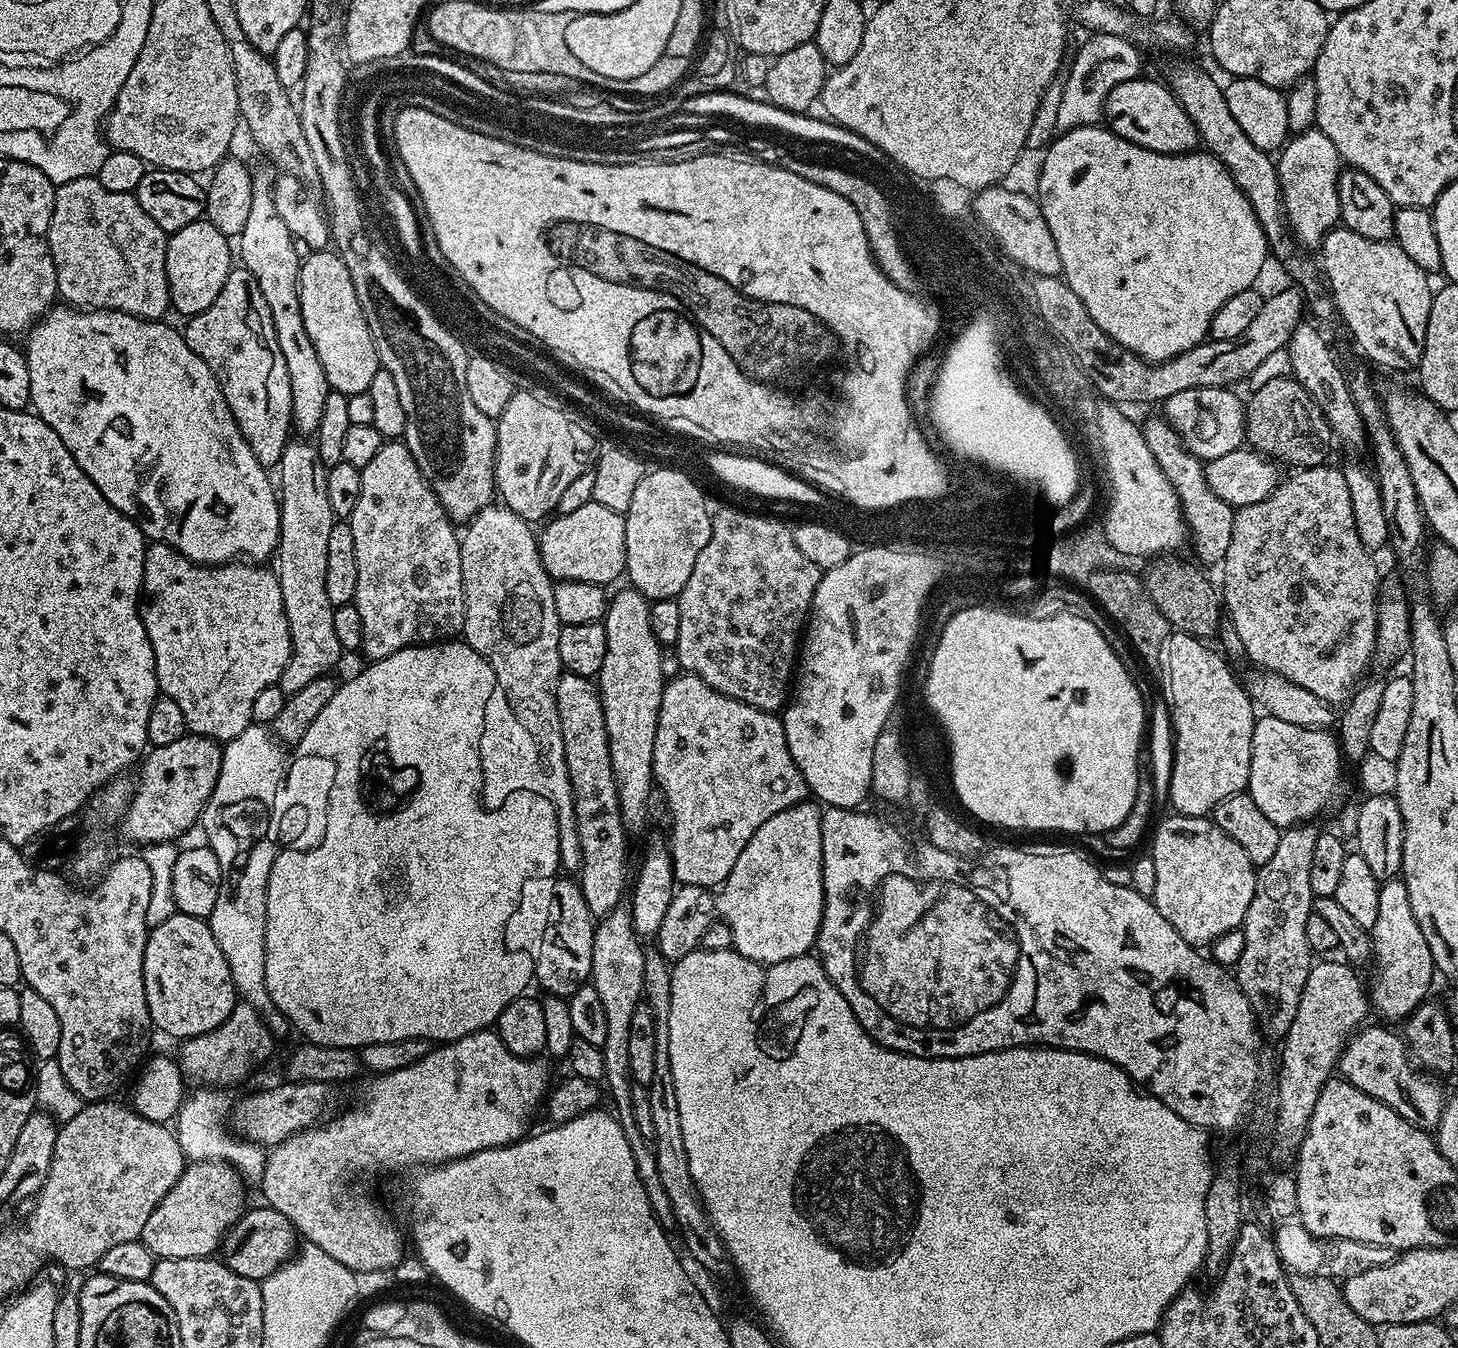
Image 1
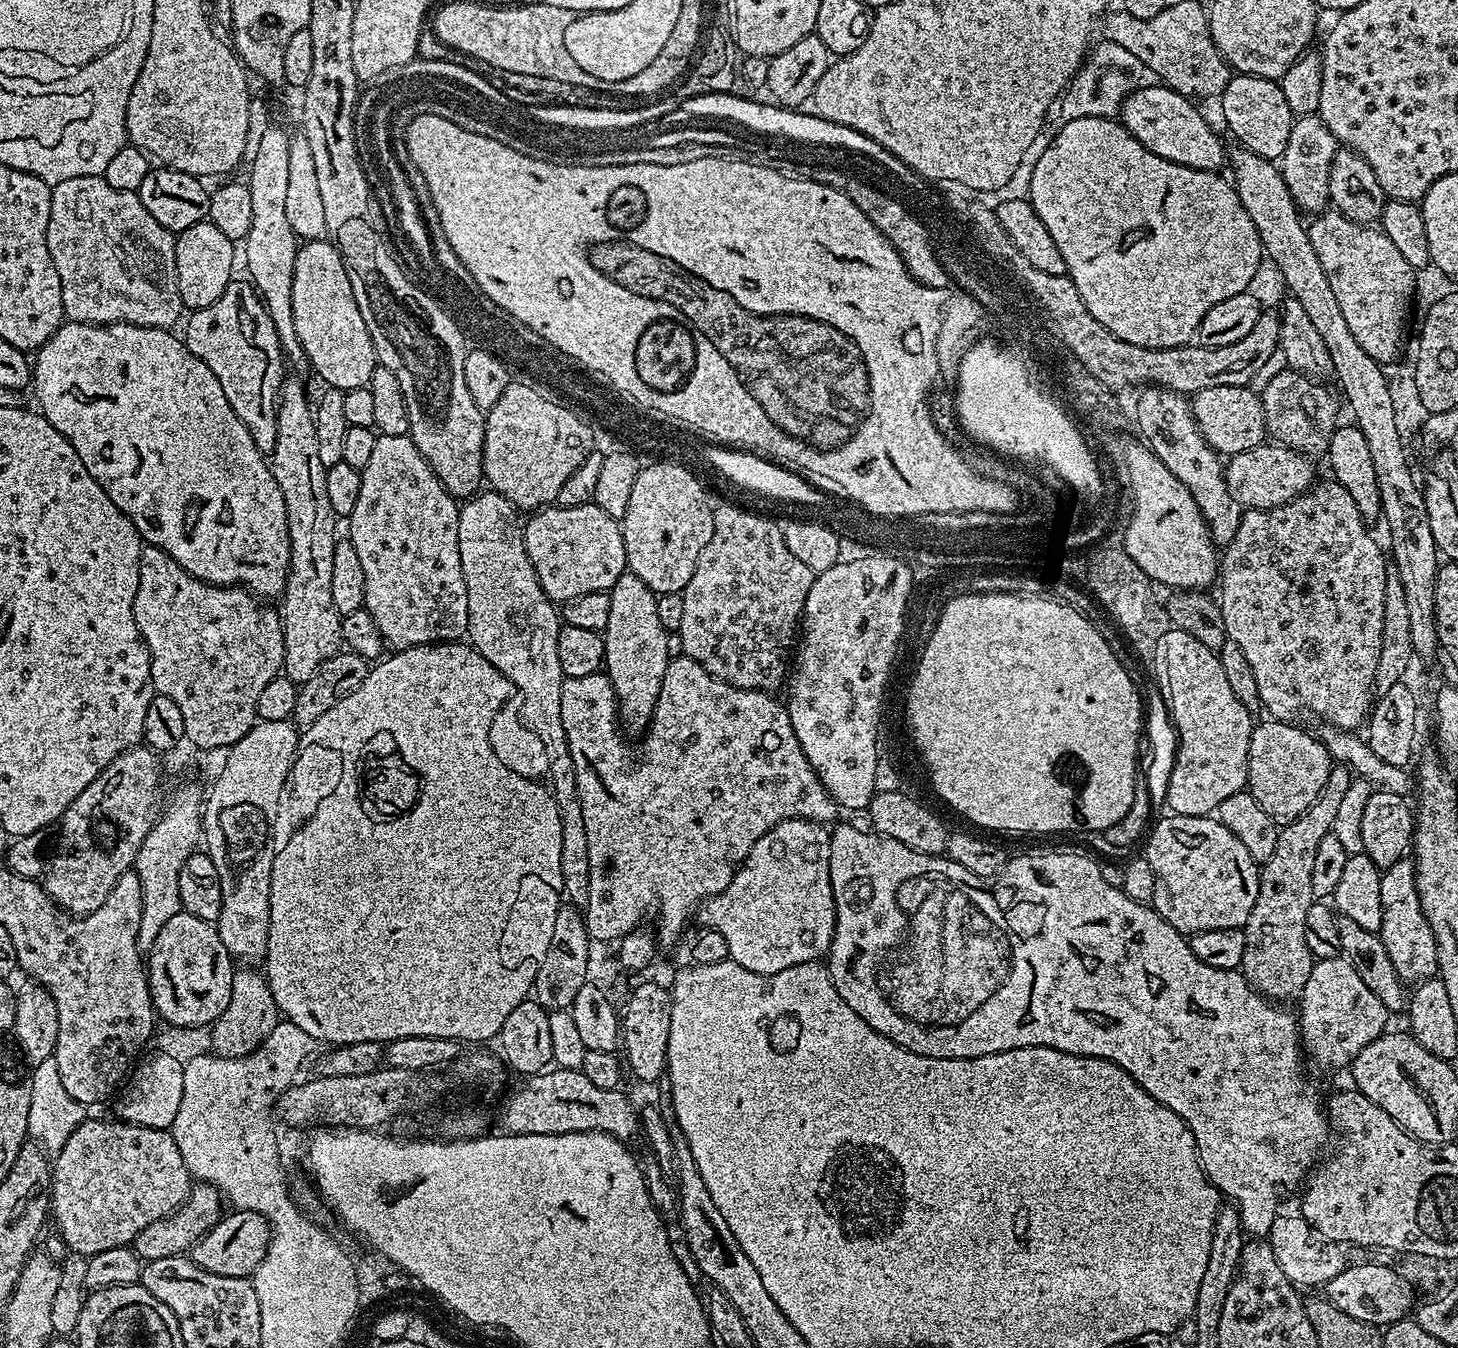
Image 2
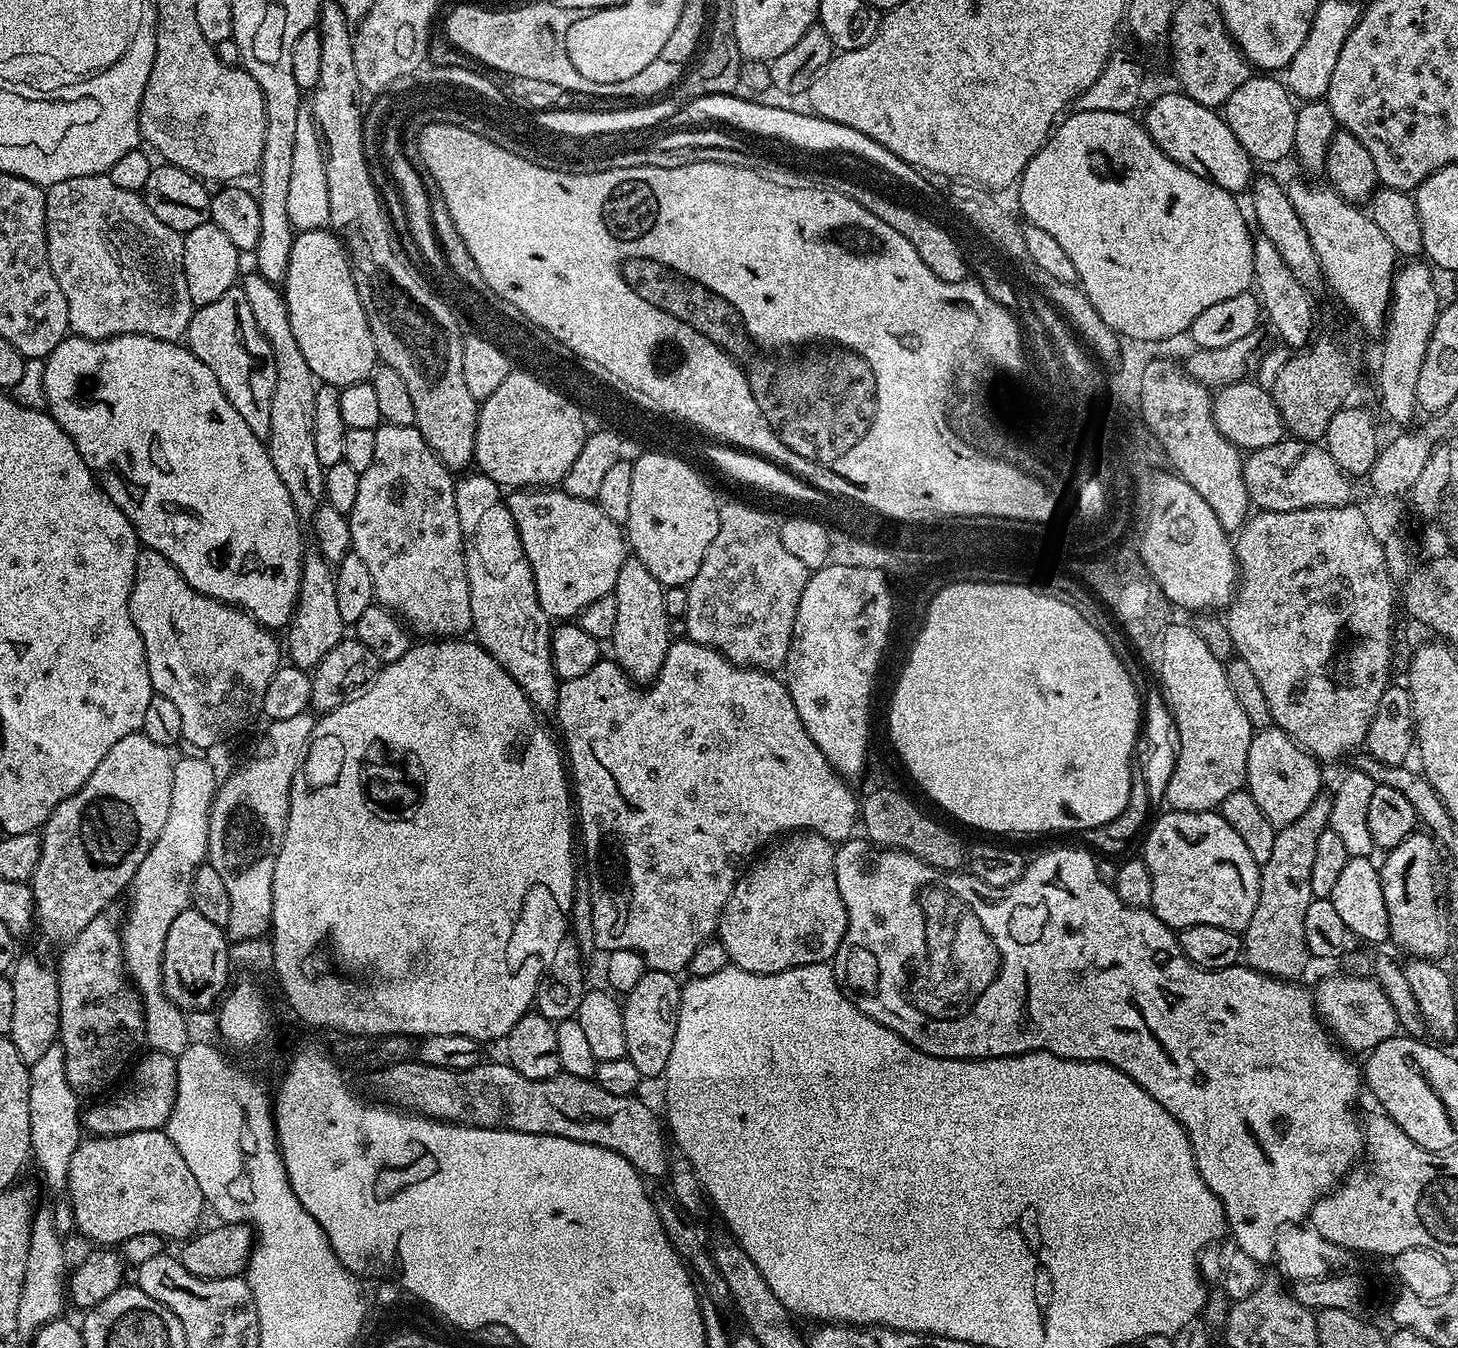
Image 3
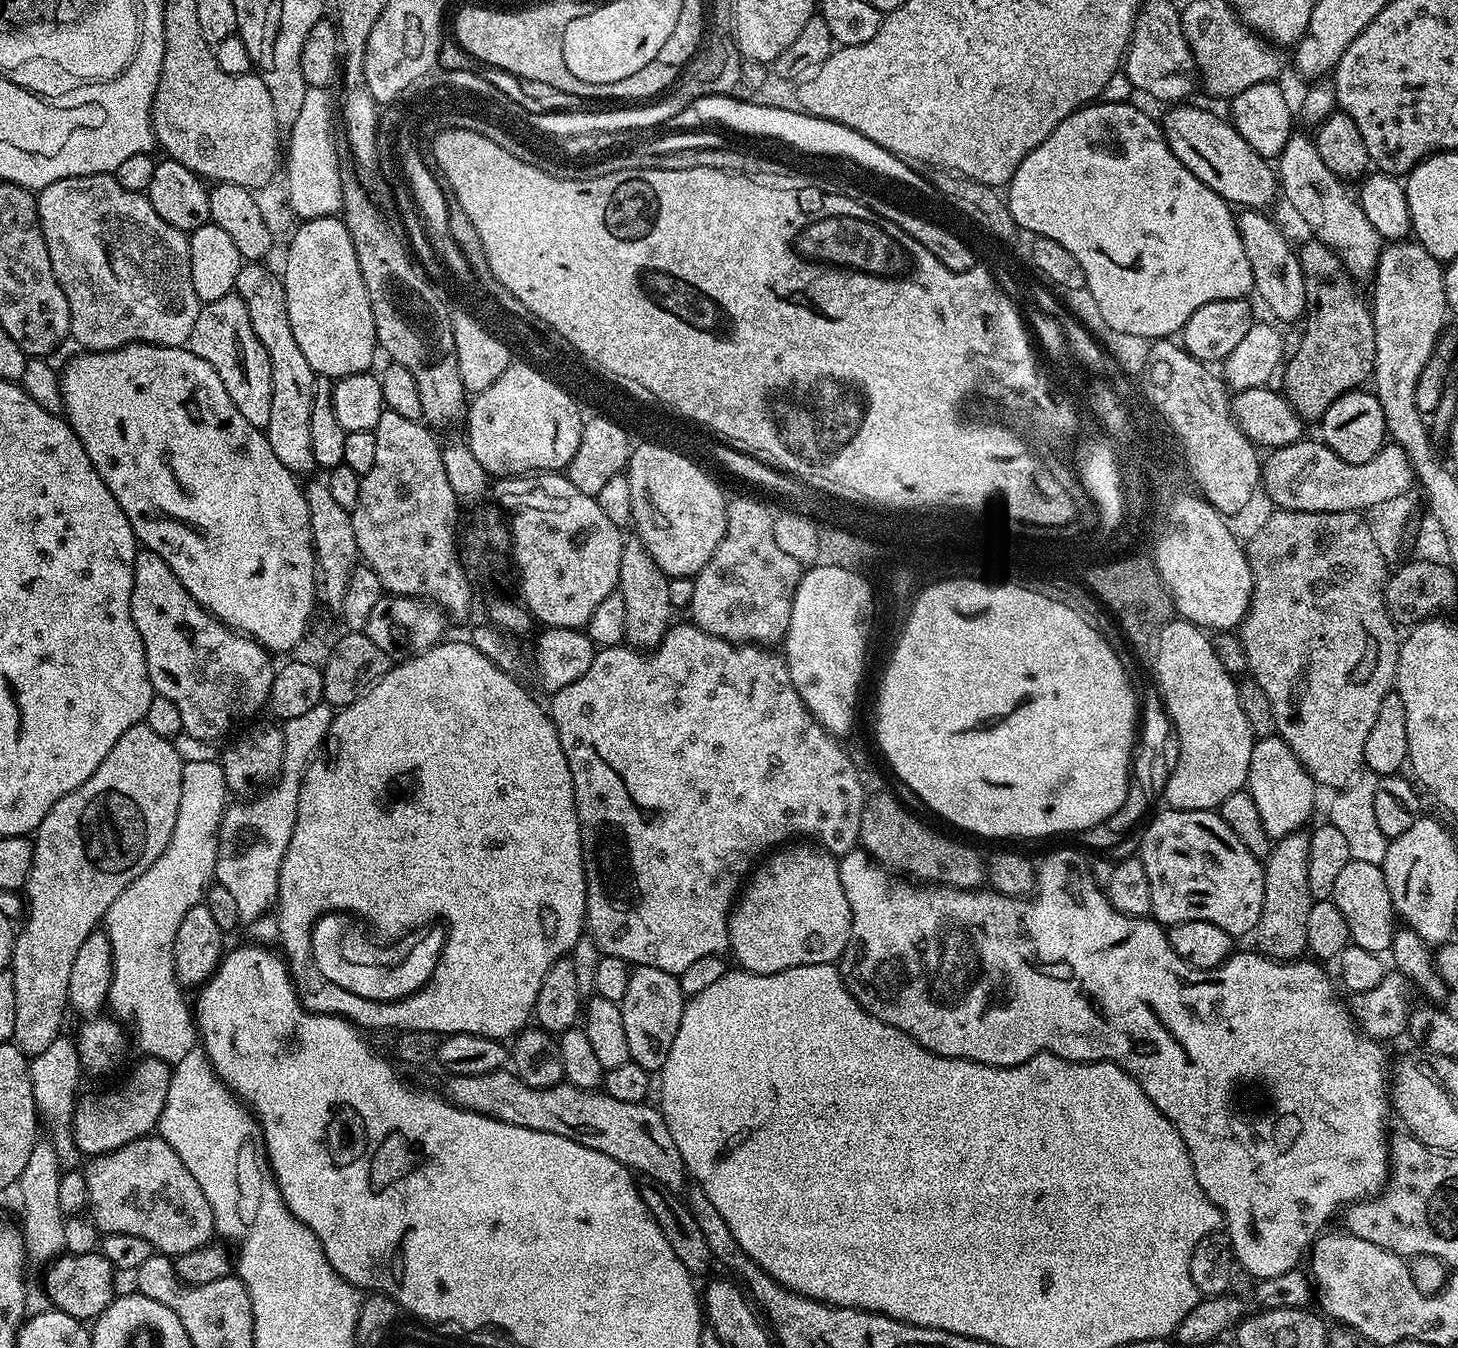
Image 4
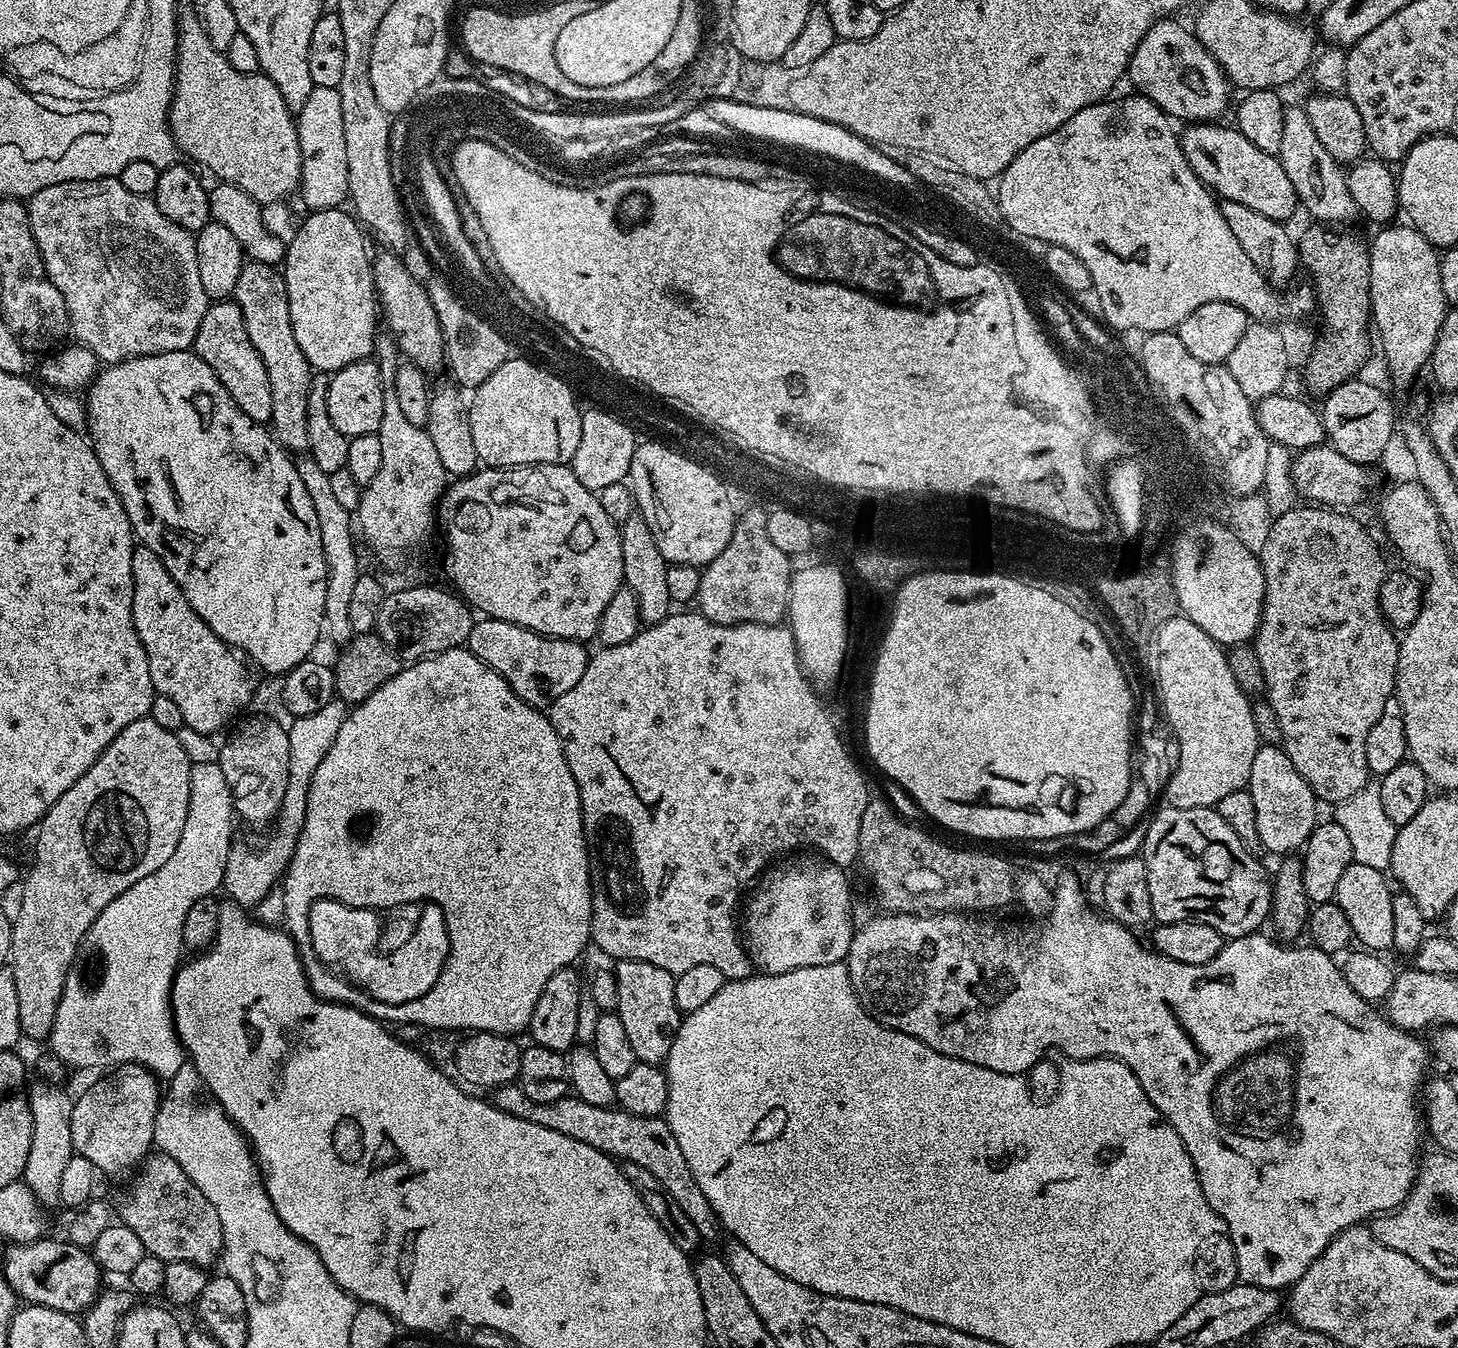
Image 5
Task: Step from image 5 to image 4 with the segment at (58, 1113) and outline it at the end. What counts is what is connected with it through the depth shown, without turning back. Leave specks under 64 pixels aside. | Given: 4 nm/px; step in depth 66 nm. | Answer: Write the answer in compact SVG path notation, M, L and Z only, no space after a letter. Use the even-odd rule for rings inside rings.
M38 1142L34 1150L30 1150L30 1158L26 1162L26 1170L22 1170L18 1181L20 1196L24 1199L24 1224L22 1235L24 1251L27 1259L51 1262L64 1252L66 1242L66 1219L62 1206L58 1206L58 1182L62 1175L62 1163L55 1152L52 1142Z

